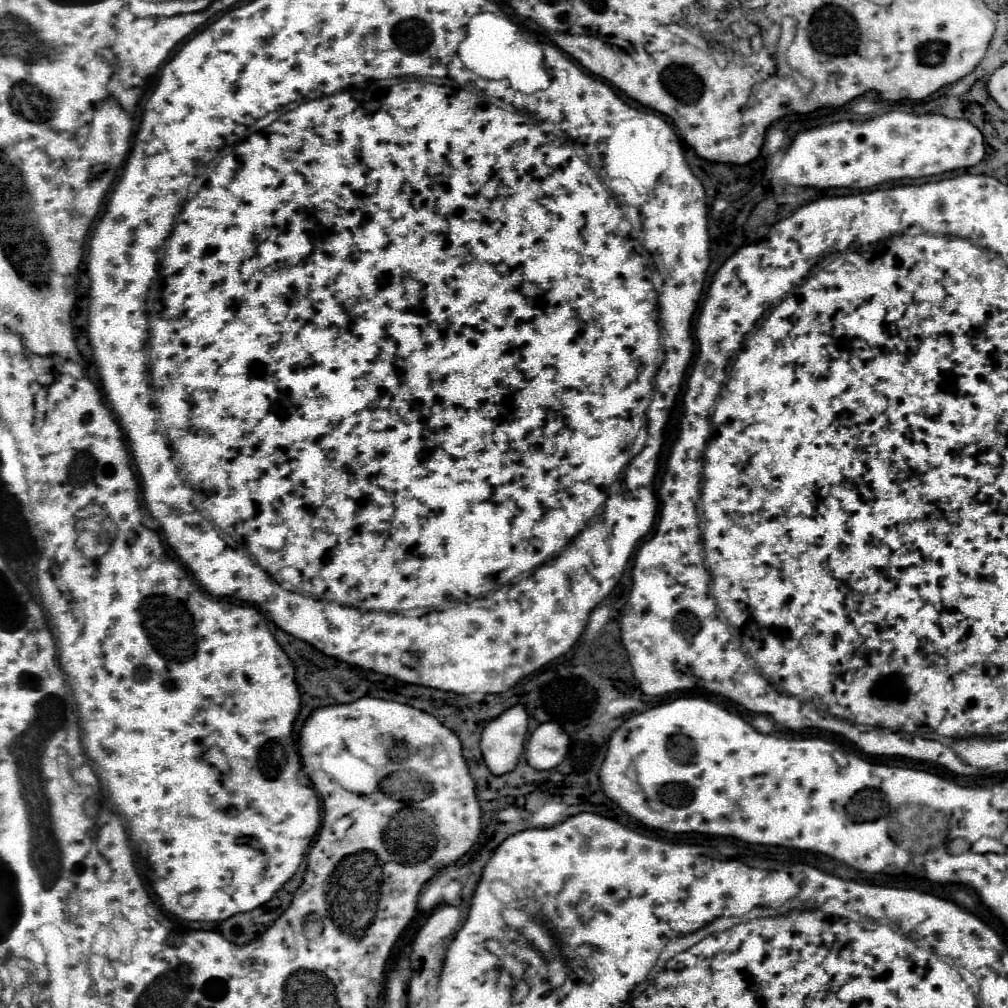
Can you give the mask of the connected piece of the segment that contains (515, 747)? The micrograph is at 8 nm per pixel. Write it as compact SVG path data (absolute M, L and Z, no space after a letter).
M514 705L486 725L480 739L480 749L486 767L494 775L510 773L516 767L524 751L526 729L528 715L524 711L524 705Z

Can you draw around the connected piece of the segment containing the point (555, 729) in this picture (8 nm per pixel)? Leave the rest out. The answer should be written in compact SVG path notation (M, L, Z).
M545 722L530 735L524 757L530 767L538 771L548 771L560 765L571 744L569 735L558 723Z

